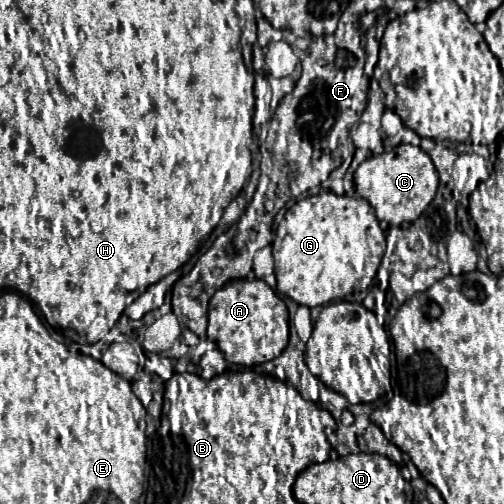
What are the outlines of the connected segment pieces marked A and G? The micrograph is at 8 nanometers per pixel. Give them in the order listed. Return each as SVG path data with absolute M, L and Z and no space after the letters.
M240 278L228 282L224 288L216 290L210 300L208 312L208 338L222 350L228 362L238 366L262 364L276 358L288 344L290 334L290 314L282 298L276 296L258 278Z
M322 192L316 196L306 196L298 200L292 210L284 214L284 220L276 228L272 242L272 254L276 260L274 278L276 290L282 296L292 298L296 304L314 308L342 300L352 292L366 290L374 284L380 260L386 248L386 234L374 214L374 208L364 198L348 198L334 192Z

